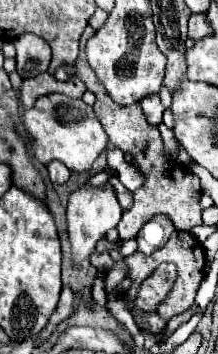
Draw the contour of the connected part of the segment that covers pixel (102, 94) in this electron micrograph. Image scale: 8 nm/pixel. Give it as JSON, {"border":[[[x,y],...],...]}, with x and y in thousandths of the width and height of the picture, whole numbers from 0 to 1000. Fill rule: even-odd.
{"border":[[[408,71],[381,99],[372,99],[372,116],[362,116],[362,167],[344,172],[353,184],[353,218],[399,240],[399,251],[417,263],[436,263],[445,285],[436,285],[436,325],[445,336],[463,342],[472,364],[491,370],[500,381],[500,404],[546,415],[555,427],[592,427],[610,432],[610,460],[665,489],[665,523],[647,534],[628,534],[610,545],[619,556],[619,573],[610,573],[610,590],[592,596],[564,596],[564,613],[537,636],[546,647],[546,675],[555,681],[583,681],[583,675],[610,675],[638,647],[702,613],[702,607],[775,607],[775,619],[803,630],[803,647],[821,653],[876,653],[894,636],[922,636],[922,579],[913,579],[913,562],[922,562],[922,528],[913,528],[913,500],[894,500],[876,483],[821,472],[812,460],[794,466],[784,455],[757,449],[748,438],[748,398],[739,398],[739,381],[729,381],[729,364],[693,359],[674,342],[665,342],[665,325],[647,314],[647,297],[638,291],[610,291],[610,297],[546,297],[528,291],[482,246],[463,240],[463,229],[445,223],[436,201],[399,184],[399,167],[390,167],[390,121],[408,116],[408,105],[436,93],[436,82]],[[775,477],[803,477],[803,506],[784,500],[784,483]]]}

